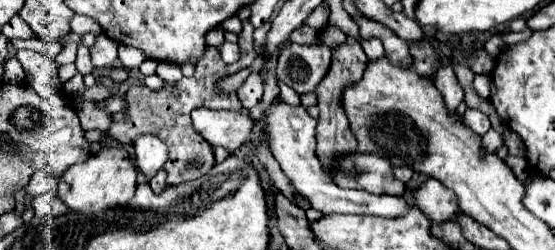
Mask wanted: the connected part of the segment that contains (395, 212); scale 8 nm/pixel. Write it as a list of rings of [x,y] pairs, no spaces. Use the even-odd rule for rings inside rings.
[[[278,103],[266,109],[266,133],[270,137],[270,149],[274,159],[280,163],[286,177],[292,181],[296,191],[310,203],[312,209],[316,209],[322,215],[334,215],[334,213],[354,213],[364,217],[386,217],[396,219],[404,217],[410,211],[410,203],[404,197],[394,195],[370,195],[366,191],[358,189],[342,189],[334,185],[334,181],[322,171],[322,165],[316,157],[316,121],[306,113],[302,105],[292,107],[286,103]]]

